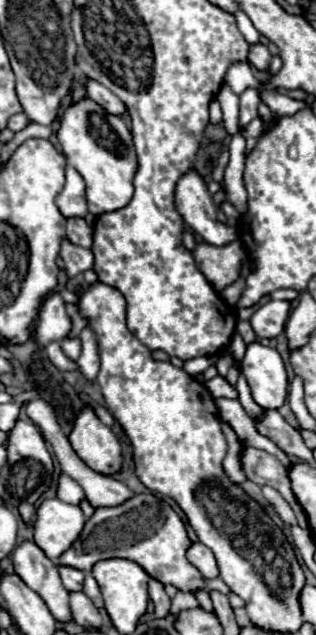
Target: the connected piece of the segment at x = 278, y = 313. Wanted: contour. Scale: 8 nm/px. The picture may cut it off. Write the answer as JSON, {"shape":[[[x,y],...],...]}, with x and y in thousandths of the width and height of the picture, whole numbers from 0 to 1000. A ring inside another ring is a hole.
{"shape":[[[848,474],[791,502],[797,518],[823,534],[867,534],[899,521],[918,493],[911,474]]]}

